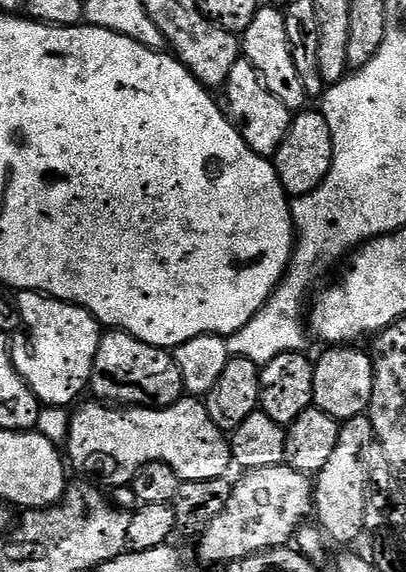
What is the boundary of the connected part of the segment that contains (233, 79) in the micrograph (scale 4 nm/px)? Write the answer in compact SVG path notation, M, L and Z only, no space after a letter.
M244 57L238 59L231 73L227 73L223 94L225 94L223 103L227 108L227 114L237 126L243 141L247 141L249 148L256 155L266 157L276 155L279 145L283 145L287 137L289 126L293 124L294 112L289 111L287 105L283 105L283 101L279 101L279 97L275 97L275 93L267 89L267 85L263 85L259 73Z

